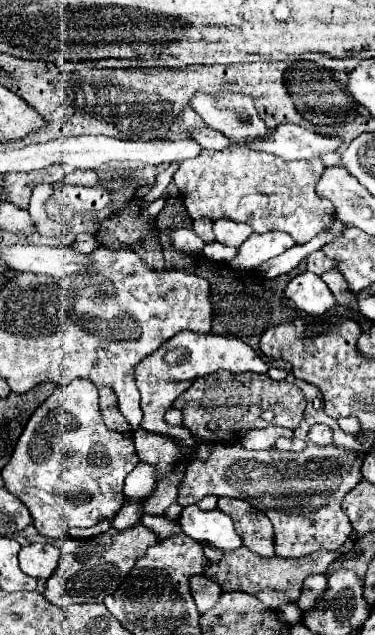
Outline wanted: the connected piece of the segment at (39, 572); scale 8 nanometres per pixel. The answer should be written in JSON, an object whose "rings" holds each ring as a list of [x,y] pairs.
{"rings":[[[28,544],[20,548],[20,568],[32,578],[48,578],[58,564],[60,550],[56,546]]]}

